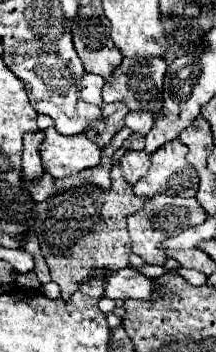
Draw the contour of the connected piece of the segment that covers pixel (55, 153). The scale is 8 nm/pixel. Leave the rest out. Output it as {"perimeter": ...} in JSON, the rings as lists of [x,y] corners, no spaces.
{"perimeter":[[[47,128],[45,140],[39,144],[39,156],[45,172],[53,174],[53,178],[63,178],[97,166],[101,150],[85,134],[63,136],[55,128]]]}

